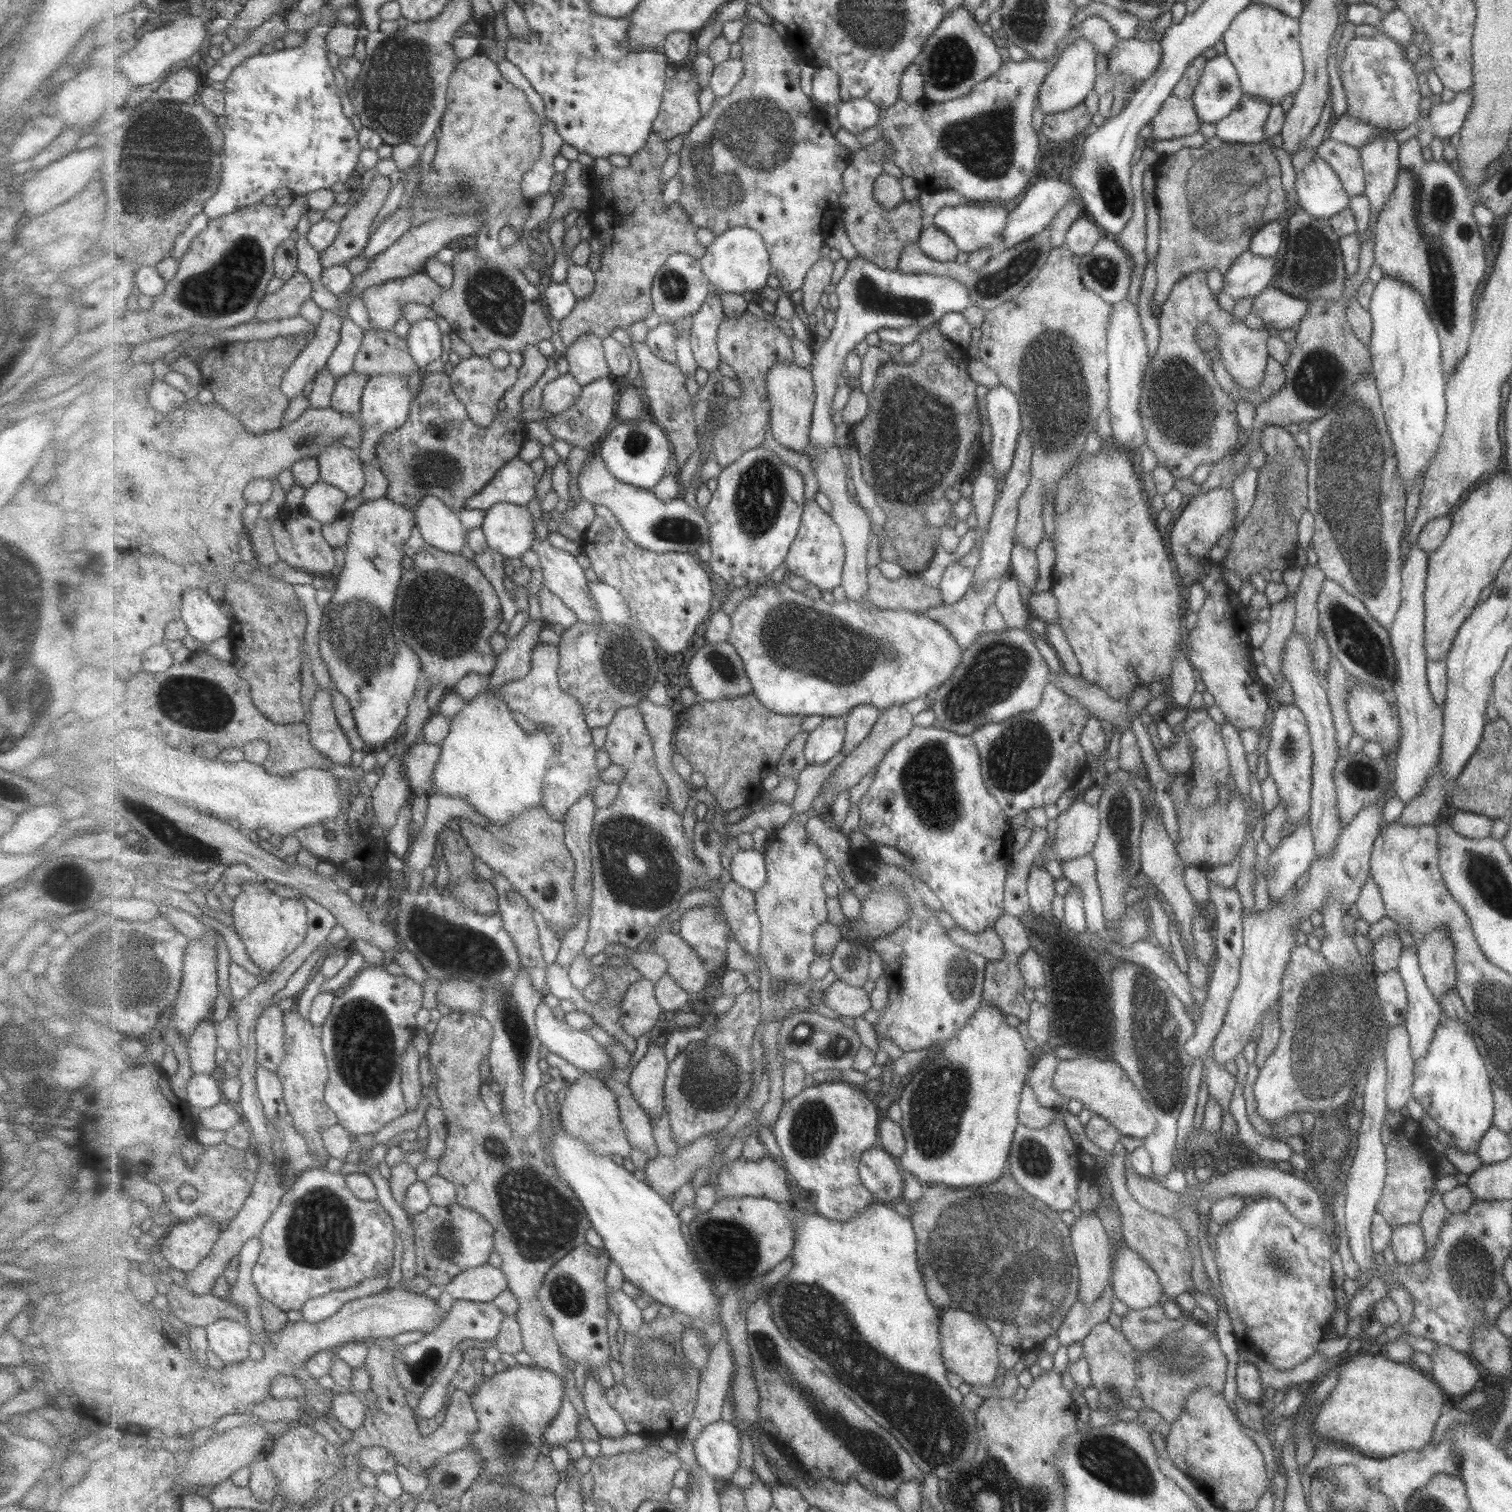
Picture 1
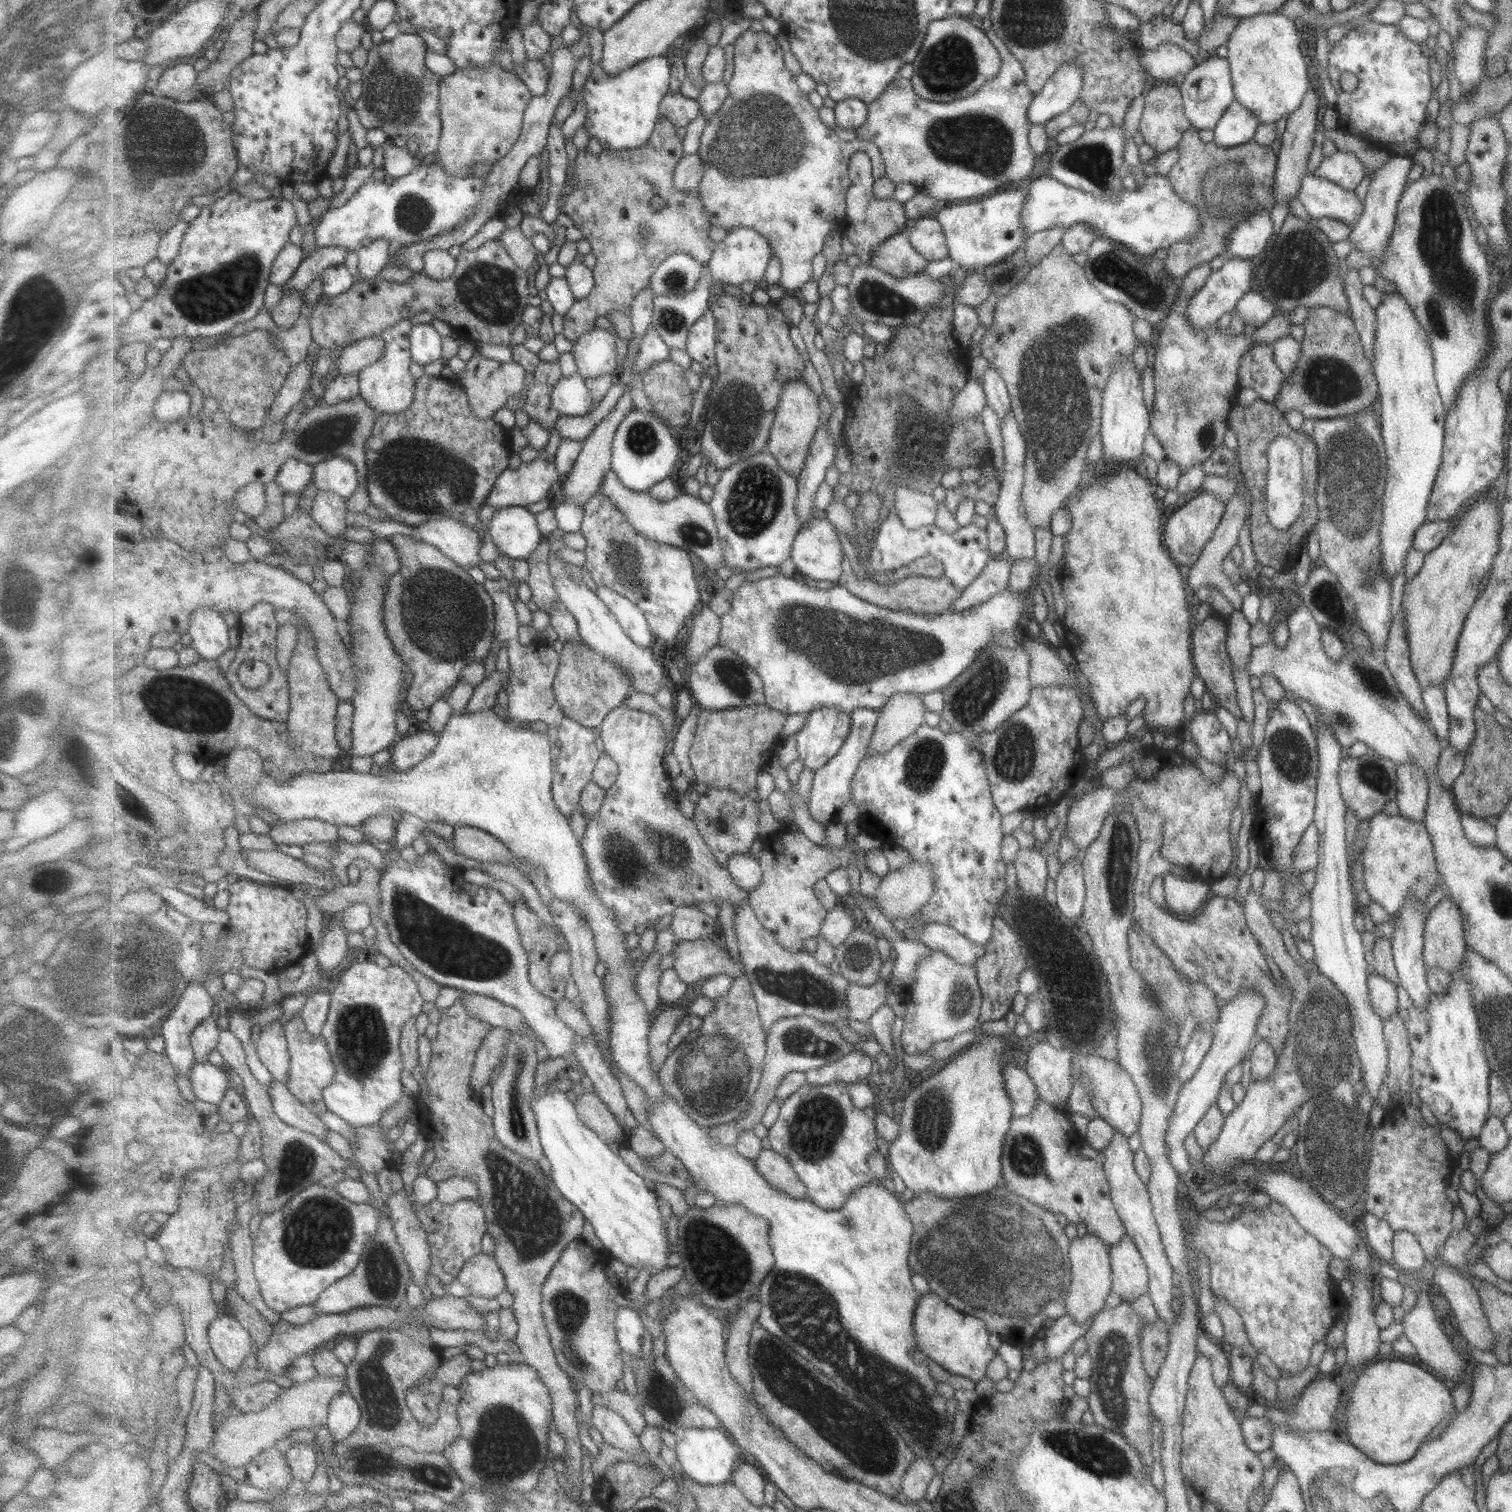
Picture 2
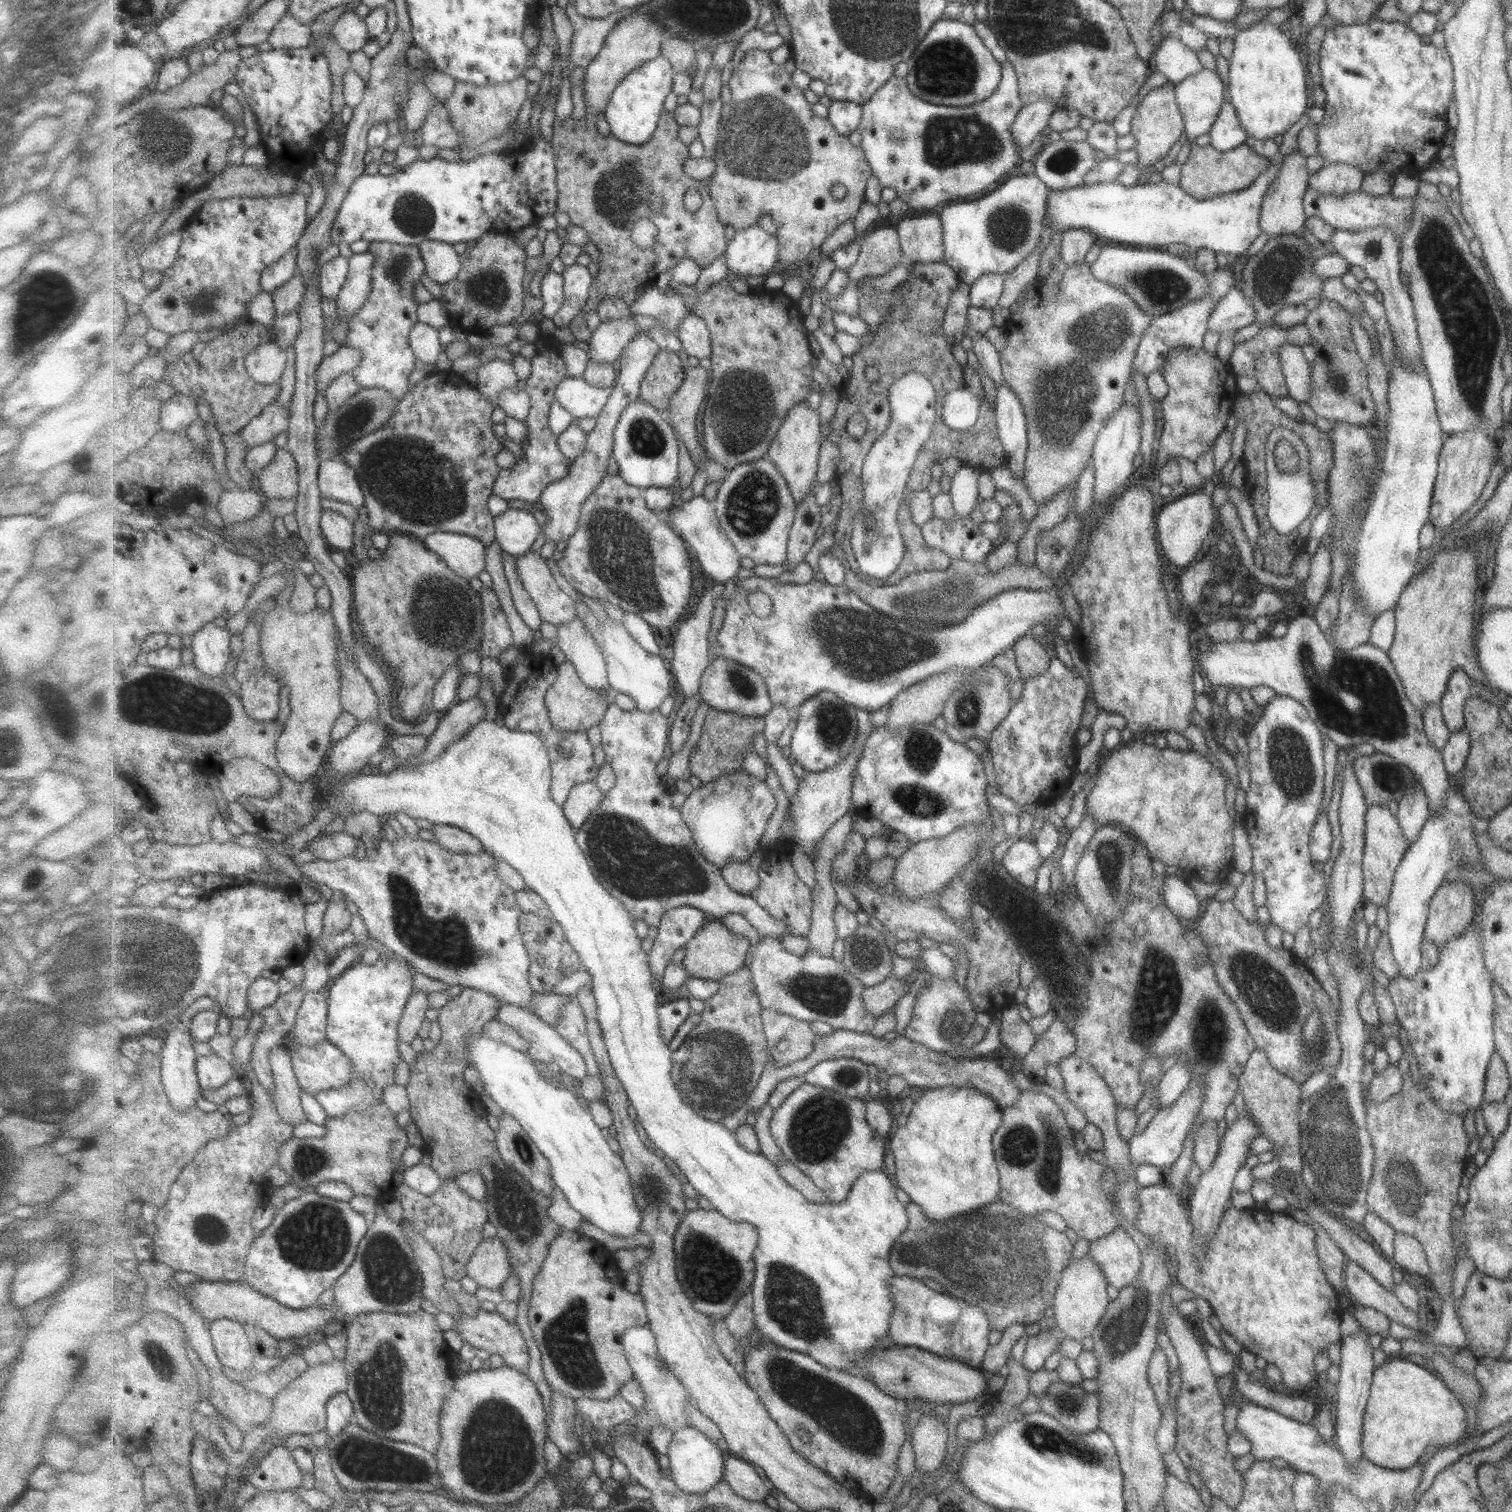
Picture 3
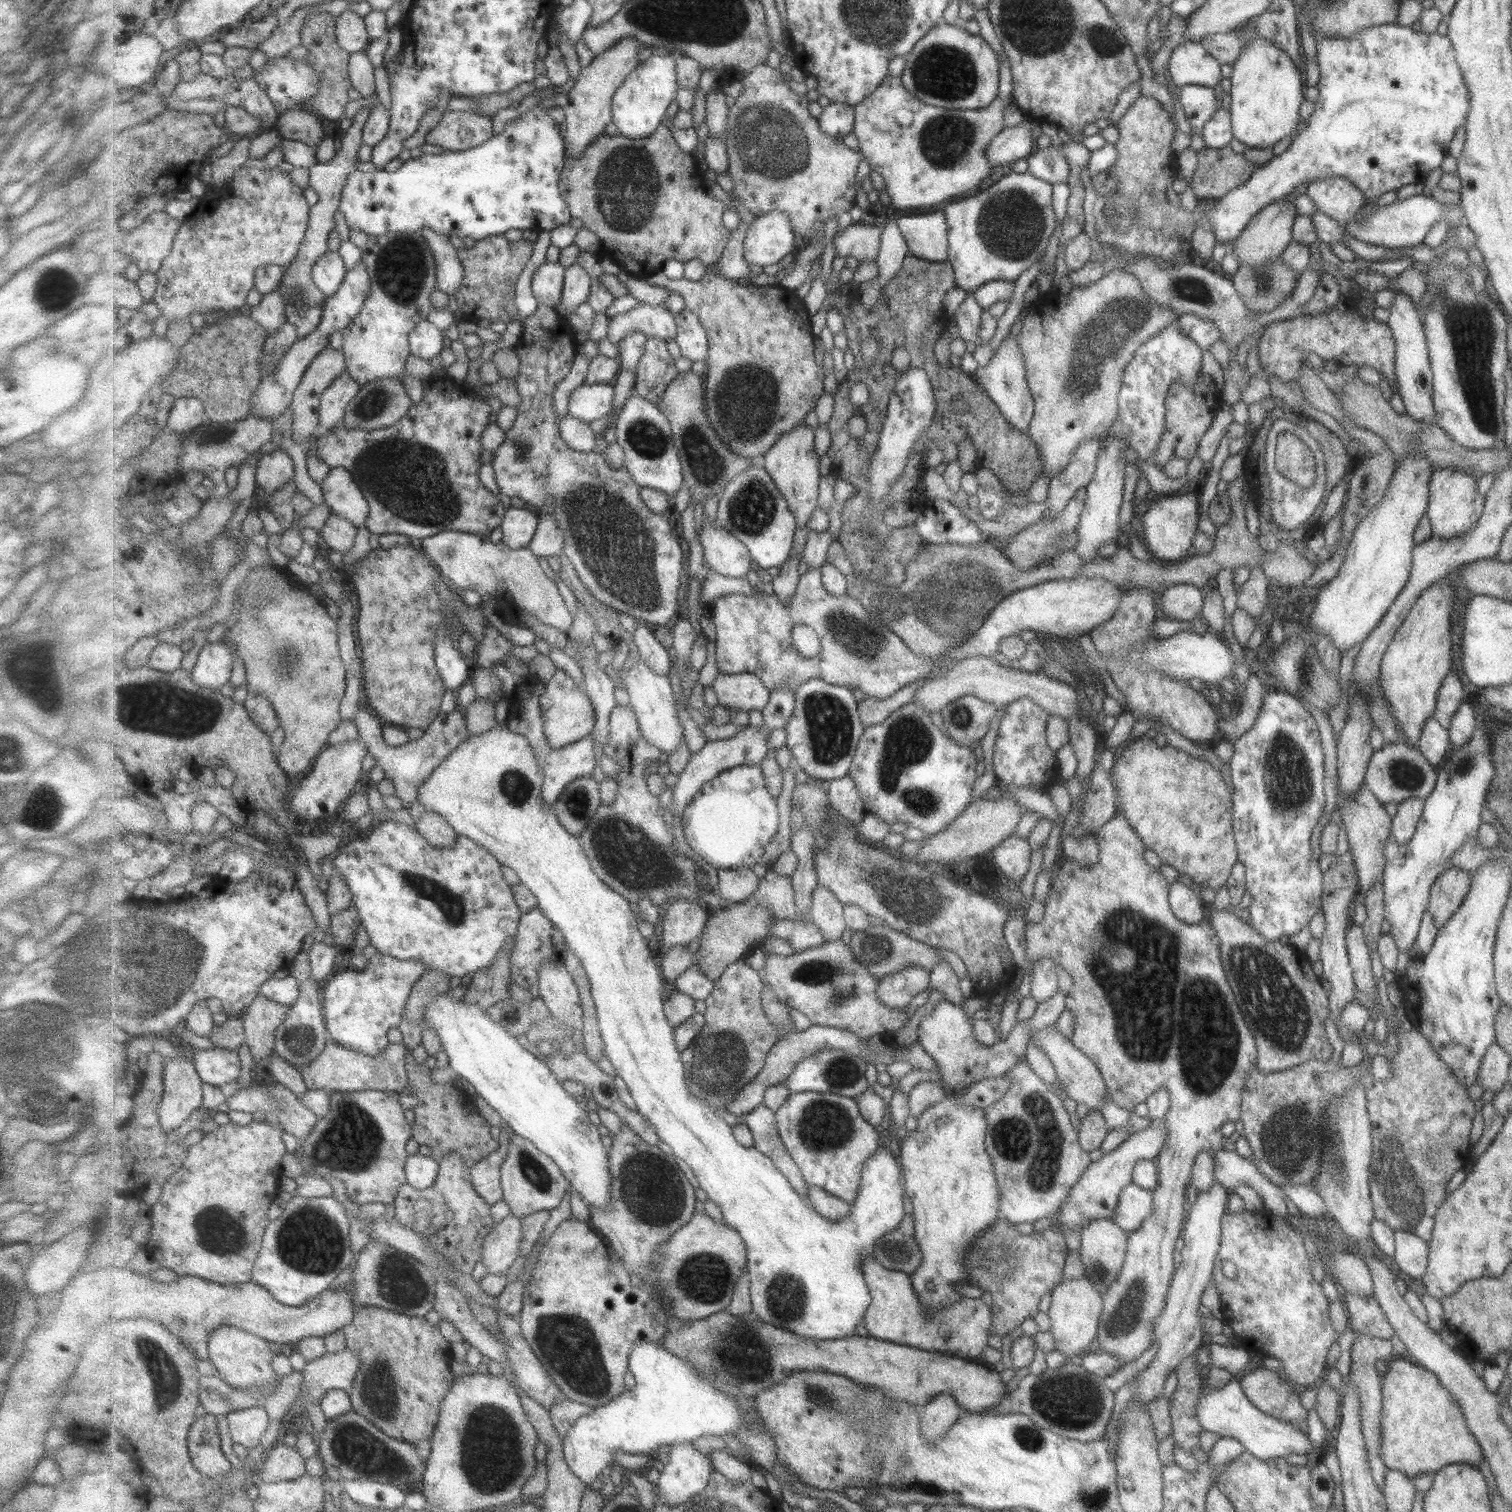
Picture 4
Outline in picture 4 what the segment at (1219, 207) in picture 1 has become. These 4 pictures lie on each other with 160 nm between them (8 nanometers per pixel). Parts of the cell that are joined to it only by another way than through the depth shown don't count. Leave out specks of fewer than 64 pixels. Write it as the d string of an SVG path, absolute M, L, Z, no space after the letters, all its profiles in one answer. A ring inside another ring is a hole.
M1229 145L1217 149L1203 148L1196 152L1197 164L1189 186L1196 198L1218 199L1232 188L1243 184L1256 169L1241 153L1235 153Z

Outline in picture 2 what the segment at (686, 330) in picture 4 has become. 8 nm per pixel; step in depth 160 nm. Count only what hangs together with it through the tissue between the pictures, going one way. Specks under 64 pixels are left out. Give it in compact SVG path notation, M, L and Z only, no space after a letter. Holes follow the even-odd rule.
M711 310L691 328L686 351L704 368L716 364L716 344L719 342L717 331L716 317Z

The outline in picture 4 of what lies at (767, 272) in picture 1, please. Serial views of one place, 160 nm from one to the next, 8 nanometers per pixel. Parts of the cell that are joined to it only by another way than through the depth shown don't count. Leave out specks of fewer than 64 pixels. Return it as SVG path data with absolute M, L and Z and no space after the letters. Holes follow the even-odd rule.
M774 209L755 217L747 229L745 238L745 261L757 269L778 264L785 256L798 250L788 212Z

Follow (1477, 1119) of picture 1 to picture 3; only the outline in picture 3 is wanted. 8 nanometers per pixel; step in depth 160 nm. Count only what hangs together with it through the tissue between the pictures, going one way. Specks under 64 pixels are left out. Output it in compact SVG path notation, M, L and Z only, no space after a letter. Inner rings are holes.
M1476 920L1457 938L1452 938L1438 950L1436 963L1423 968L1413 976L1399 976L1389 980L1386 991L1394 1007L1399 1028L1407 1033L1411 1054L1417 1062L1420 1080L1428 1090L1429 1098L1444 1114L1456 1114L1465 1118L1467 1112L1474 1112L1482 1106L1485 1071L1494 1053L1492 1033L1493 997L1490 976L1484 969L1478 950L1478 928Z

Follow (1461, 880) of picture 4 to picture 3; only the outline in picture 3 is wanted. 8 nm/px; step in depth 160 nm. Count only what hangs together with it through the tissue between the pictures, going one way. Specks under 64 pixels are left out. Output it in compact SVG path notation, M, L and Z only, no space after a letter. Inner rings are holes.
M1443 881L1429 901L1422 938L1441 950L1444 944L1466 931L1477 900L1465 882Z

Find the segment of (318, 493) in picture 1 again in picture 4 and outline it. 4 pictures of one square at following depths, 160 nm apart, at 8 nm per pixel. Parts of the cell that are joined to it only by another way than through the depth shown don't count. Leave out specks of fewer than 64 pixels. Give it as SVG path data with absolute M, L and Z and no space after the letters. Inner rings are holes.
M331 513L319 530L323 540L332 551L346 554L353 548L358 528L349 521L342 516Z

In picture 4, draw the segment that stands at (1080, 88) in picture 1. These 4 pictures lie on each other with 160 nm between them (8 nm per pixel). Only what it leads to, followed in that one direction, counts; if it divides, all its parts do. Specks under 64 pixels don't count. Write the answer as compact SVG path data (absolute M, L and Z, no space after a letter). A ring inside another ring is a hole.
M1023 115L1022 120L1015 126L1005 127L993 139L988 148L988 157L993 166L1010 164L1019 158L1026 158L1034 151L1035 140L1031 139L1033 118Z

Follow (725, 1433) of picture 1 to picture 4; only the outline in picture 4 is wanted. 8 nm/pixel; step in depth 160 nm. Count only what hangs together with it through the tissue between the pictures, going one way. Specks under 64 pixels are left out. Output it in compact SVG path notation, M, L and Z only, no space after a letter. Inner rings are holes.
M692 1442L670 1445L663 1459L665 1465L656 1482L656 1490L664 1503L683 1504L708 1488L715 1471L714 1464Z

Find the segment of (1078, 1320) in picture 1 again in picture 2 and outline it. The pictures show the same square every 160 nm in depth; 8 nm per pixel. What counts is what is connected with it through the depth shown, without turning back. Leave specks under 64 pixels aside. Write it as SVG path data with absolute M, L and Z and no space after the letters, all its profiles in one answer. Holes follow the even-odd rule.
M1069 1315L1056 1318L1050 1327L1046 1327L1040 1338L1043 1341L1044 1353L1047 1354L1045 1360L1061 1358L1075 1340L1085 1335L1091 1321L1092 1316L1080 1323L1073 1321Z

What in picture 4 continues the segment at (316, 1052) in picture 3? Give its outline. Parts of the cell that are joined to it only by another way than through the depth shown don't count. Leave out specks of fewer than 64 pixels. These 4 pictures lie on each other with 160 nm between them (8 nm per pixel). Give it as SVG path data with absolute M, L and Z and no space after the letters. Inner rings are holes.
M331 1041L325 1050L300 1072L310 1090L329 1092L361 1092L379 1090L381 1092L401 1092L408 1079L409 1049L404 1043L391 1043L381 1054L369 1056L349 1049L343 1044Z

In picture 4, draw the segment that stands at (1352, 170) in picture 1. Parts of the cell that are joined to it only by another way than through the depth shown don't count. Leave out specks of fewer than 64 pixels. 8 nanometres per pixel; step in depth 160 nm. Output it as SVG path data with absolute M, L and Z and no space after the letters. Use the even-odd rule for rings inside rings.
M1327 177L1310 182L1304 195L1313 202L1318 212L1345 226L1352 216L1367 204L1362 192L1347 179Z

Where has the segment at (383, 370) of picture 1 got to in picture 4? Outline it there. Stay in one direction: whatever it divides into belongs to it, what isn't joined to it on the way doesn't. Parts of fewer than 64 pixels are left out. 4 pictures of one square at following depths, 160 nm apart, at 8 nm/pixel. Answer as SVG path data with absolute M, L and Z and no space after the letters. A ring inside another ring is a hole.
M327 348L319 353L319 356L307 367L303 375L300 386L294 394L294 400L291 407L293 407L293 438L302 443L309 440L313 434L316 434L320 426L320 408L322 395L332 387L335 379L339 379L348 368L348 363L344 352Z

